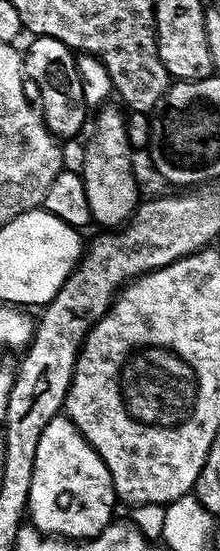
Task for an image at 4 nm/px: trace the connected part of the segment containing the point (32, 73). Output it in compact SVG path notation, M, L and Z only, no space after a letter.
M36 36L32 41L35 42L25 49L23 72L30 80L32 77L39 88L39 97L43 100L42 119L57 139L75 137L82 131L89 116L85 95L81 91L81 75L76 54L68 45L52 37Z

